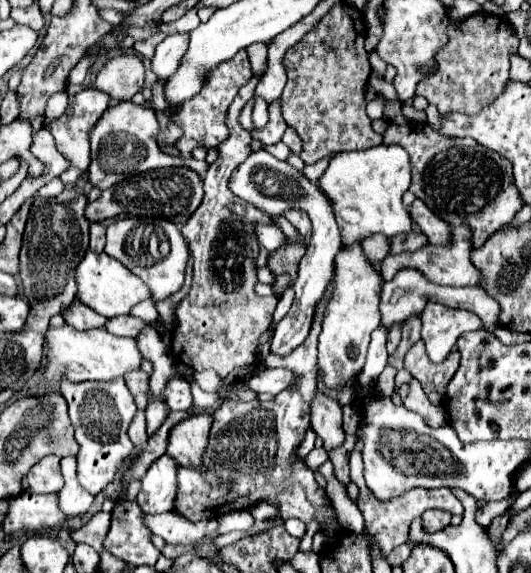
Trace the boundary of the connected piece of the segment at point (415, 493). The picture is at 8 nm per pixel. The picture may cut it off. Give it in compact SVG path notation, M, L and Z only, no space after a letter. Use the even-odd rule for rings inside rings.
M357 442L355 450L351 452L351 458L349 458L349 464L351 464L351 480L359 486L361 494L359 494L359 500L357 500L357 506L359 510L363 512L365 516L365 526L367 529L376 529L377 542L383 550L383 554L387 556L395 546L399 544L405 544L407 542L407 532L409 532L409 524L413 518L421 516L425 510L429 508L443 508L451 514L463 514L463 506L459 502L459 498L449 490L449 488L435 488L435 490L427 490L427 488L413 488L389 502L381 502L379 498L373 498L371 490L365 486L365 478L363 478L363 462L361 462L361 442Z

